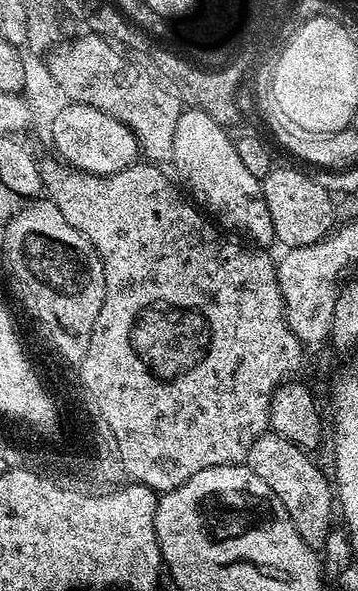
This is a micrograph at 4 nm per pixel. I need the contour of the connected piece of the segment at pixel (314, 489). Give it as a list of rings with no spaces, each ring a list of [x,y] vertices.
[[[268,430],[250,445],[245,464],[273,489],[274,495],[289,512],[289,518],[301,538],[317,550],[324,545],[333,529],[331,506],[333,510],[335,500],[328,475],[326,478],[310,458],[312,457],[299,446],[279,433]]]

